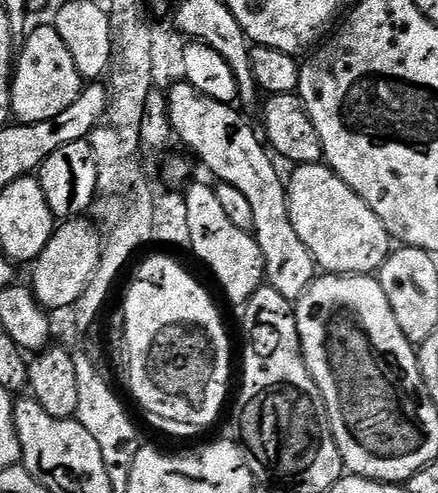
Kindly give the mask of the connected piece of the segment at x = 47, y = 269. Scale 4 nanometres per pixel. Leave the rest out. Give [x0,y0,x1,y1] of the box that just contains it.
[30,217,102,313]

